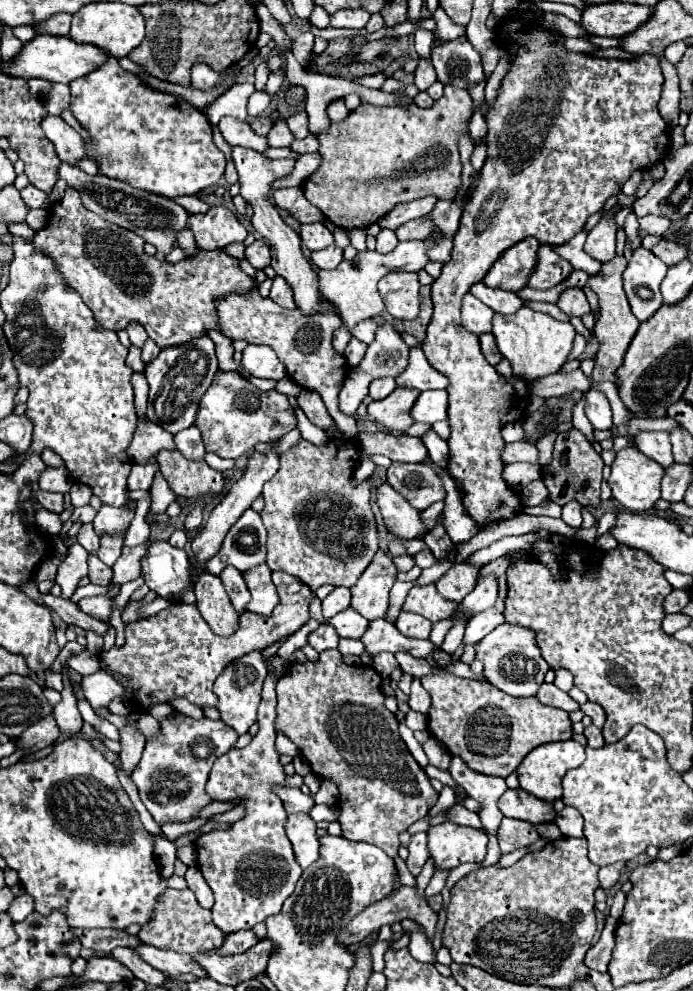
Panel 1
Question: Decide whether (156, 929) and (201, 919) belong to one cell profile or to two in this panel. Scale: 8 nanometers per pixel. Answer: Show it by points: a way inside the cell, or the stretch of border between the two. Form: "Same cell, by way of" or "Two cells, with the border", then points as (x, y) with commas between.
Same cell, by way of (179, 914)

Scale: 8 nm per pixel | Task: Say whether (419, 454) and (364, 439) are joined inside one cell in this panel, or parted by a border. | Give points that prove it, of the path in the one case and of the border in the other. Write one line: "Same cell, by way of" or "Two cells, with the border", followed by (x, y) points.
Same cell, by way of (392, 444)

